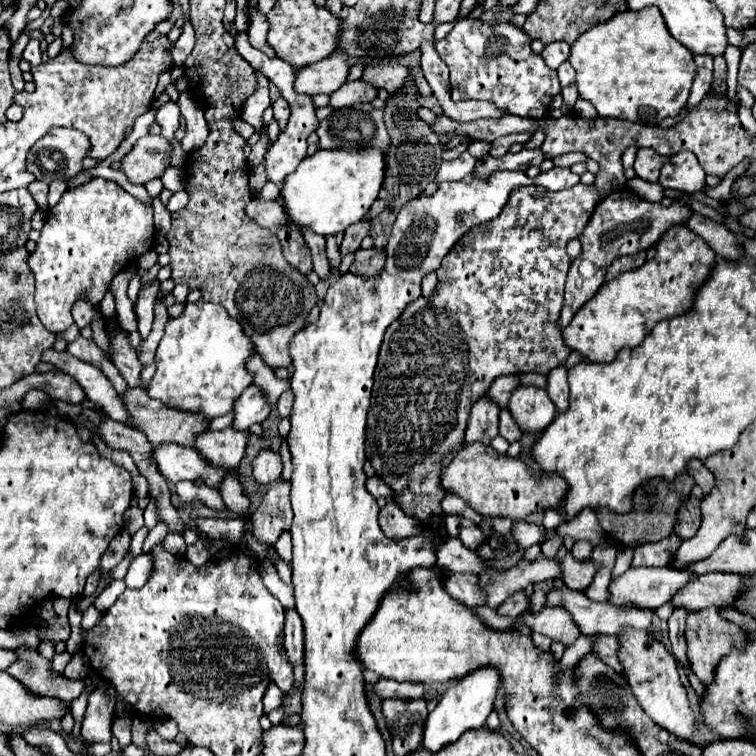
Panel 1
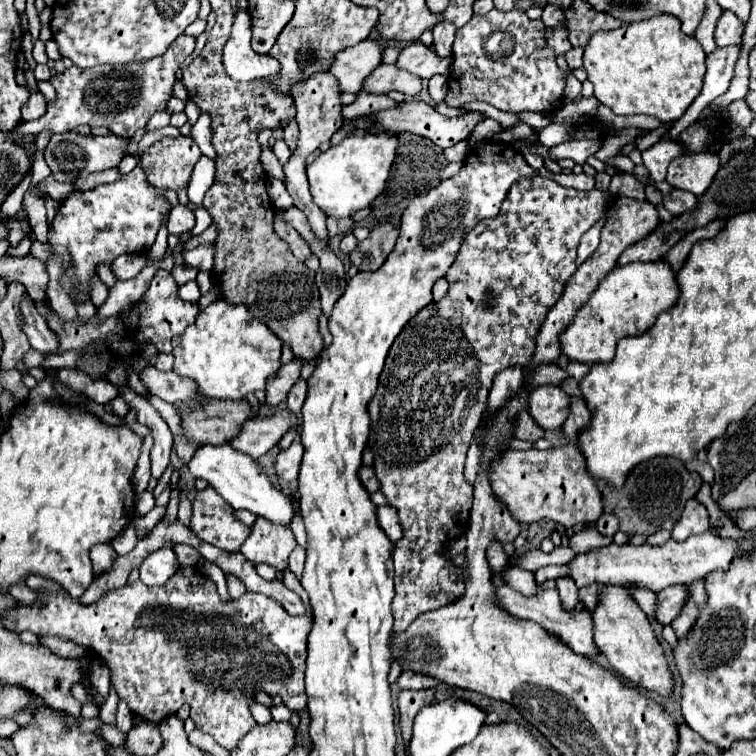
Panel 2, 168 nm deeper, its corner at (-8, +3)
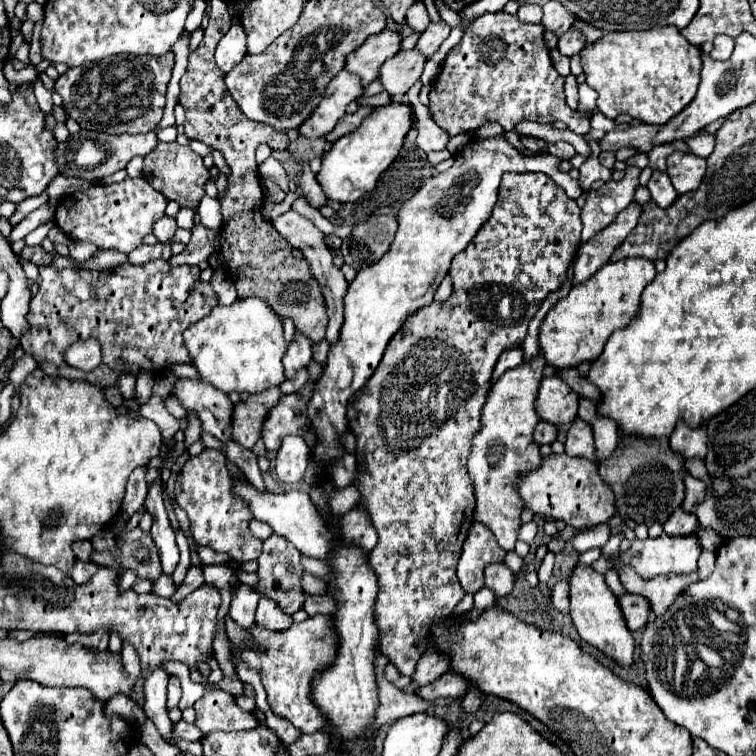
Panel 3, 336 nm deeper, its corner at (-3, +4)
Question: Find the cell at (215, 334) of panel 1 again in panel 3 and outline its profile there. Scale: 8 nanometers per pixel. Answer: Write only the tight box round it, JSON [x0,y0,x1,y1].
[183,297,287,393]

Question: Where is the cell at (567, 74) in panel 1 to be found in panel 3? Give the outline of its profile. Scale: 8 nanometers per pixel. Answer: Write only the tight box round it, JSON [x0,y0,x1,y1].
[559,29,585,57]

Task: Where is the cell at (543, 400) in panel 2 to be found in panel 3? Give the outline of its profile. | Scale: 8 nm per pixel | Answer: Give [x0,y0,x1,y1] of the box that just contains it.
[535,377,579,427]

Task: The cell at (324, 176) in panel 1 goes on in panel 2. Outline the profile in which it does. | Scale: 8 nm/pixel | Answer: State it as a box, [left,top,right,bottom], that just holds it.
[306,132,398,218]

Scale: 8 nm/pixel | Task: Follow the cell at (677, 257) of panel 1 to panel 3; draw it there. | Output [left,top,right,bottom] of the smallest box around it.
[539,257,655,369]

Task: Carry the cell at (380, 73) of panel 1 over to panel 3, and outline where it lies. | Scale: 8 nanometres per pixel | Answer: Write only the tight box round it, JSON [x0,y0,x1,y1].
[415,21,449,59]

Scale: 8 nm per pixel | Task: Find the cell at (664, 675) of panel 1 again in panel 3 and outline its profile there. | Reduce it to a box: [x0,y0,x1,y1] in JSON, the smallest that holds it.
[571,567,635,669]

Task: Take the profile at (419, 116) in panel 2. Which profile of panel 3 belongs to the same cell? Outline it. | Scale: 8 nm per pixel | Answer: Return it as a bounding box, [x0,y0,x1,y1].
[325,107,375,143]

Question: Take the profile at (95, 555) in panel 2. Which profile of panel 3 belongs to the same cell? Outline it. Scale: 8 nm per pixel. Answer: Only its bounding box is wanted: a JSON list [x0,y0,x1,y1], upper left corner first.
[73,539,95,561]

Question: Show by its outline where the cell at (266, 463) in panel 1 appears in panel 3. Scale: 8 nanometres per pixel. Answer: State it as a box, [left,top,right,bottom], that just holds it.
[275,437,311,483]

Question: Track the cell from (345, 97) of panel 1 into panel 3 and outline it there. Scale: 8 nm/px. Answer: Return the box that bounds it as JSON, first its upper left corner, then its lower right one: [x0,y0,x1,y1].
[379,51,425,95]

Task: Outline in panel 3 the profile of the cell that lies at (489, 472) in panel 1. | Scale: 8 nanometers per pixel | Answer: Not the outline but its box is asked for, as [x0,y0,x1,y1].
[517,453,615,527]

